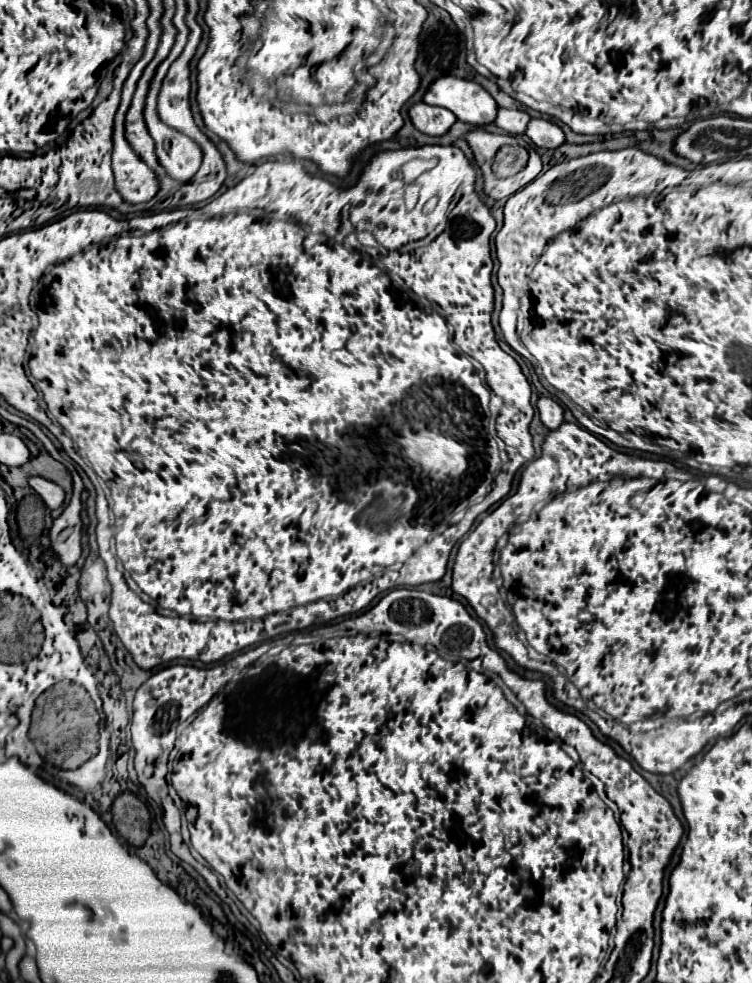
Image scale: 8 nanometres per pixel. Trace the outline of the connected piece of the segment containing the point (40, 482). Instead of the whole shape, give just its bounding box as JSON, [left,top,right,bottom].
[29,477,65,509]

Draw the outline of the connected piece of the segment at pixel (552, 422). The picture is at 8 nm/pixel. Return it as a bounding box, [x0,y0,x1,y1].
[537,397,563,431]

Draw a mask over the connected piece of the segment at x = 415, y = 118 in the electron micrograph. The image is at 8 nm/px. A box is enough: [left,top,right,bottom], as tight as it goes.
[409,103,457,135]

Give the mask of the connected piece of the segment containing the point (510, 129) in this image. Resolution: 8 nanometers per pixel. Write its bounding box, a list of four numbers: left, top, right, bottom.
[495,109,531,135]

